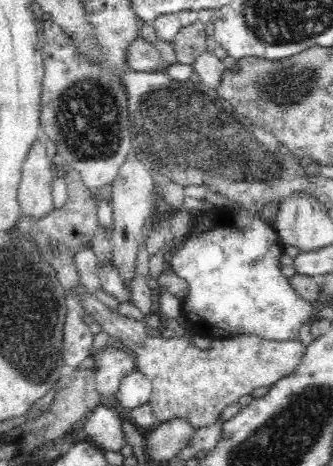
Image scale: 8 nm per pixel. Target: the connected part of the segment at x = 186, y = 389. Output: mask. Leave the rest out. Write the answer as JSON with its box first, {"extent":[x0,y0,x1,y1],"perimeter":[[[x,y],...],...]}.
{"extent":[135,334,305,429],"perimeter":[[[166,334],[163,337],[148,336],[143,347],[135,352],[137,370],[152,383],[149,404],[153,407],[157,422],[184,418],[195,429],[213,424],[221,412],[238,402],[243,395],[250,395],[255,388],[271,386],[285,376],[291,375],[302,363],[305,346],[298,337],[292,340],[266,340],[265,337],[241,334],[231,338],[210,340],[207,348],[201,350],[192,345],[187,338],[178,334]]]}

